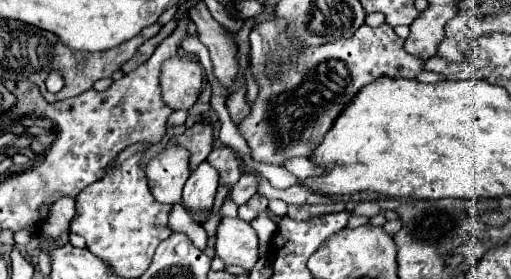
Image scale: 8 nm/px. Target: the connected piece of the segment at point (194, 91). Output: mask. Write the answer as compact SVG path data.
M174 55L162 63L160 87L164 103L188 111L202 91L202 65L190 57Z

